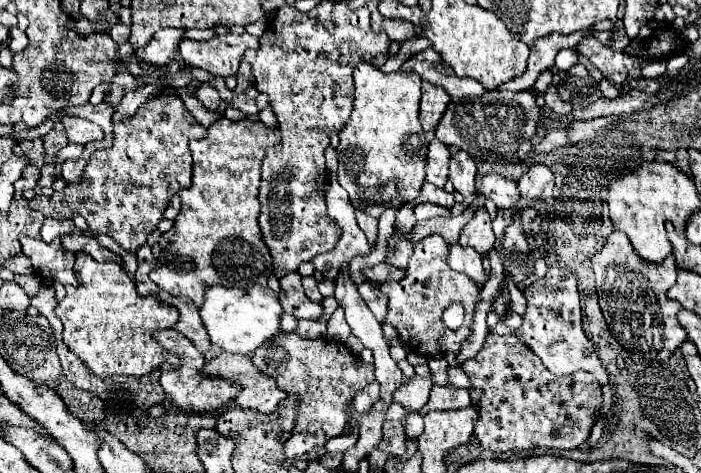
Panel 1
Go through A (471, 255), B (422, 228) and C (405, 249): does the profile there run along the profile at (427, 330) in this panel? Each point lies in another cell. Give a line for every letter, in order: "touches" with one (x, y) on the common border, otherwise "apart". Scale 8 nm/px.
A: touches (460, 271)
B: touches (432, 235)
C: touches (410, 257)

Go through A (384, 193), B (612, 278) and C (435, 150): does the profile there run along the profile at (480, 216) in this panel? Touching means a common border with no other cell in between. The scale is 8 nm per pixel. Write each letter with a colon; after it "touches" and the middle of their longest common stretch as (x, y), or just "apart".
A: apart
B: apart
C: apart

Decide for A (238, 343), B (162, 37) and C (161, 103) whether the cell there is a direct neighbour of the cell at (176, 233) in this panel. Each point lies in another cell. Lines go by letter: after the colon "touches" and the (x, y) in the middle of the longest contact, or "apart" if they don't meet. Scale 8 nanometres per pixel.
A: touches (228, 286)
B: apart
C: touches (192, 160)

